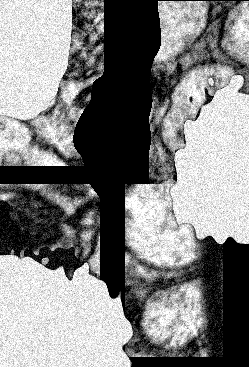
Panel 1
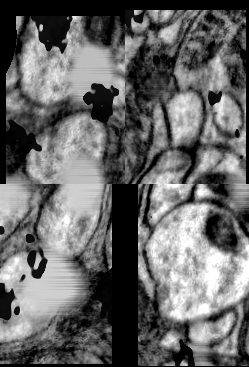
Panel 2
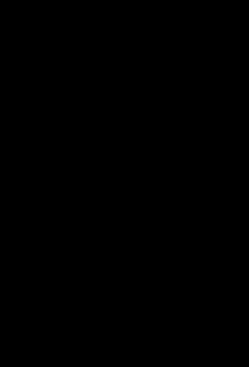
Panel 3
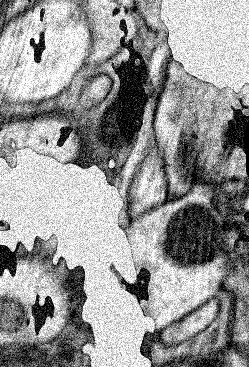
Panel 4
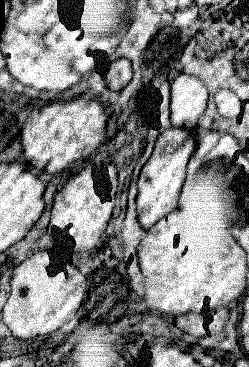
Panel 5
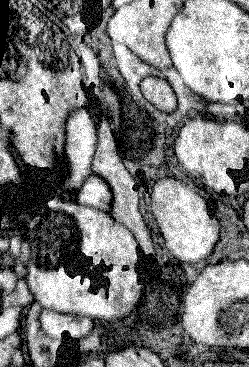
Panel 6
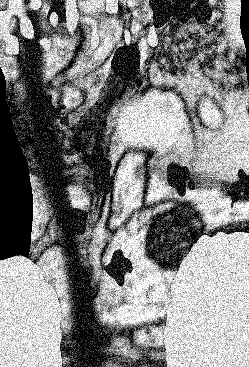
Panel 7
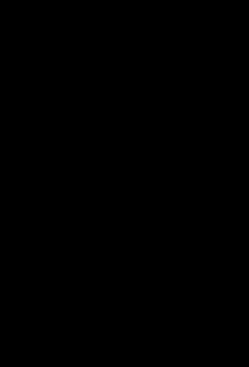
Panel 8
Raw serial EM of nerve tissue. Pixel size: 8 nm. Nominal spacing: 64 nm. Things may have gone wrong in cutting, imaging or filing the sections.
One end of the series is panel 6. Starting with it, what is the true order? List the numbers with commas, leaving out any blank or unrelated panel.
6, 4, 7, 1, 2, 5

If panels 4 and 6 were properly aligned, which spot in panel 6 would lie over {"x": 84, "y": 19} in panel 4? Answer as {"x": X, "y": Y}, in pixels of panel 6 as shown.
{"x": 170, "y": 21}

